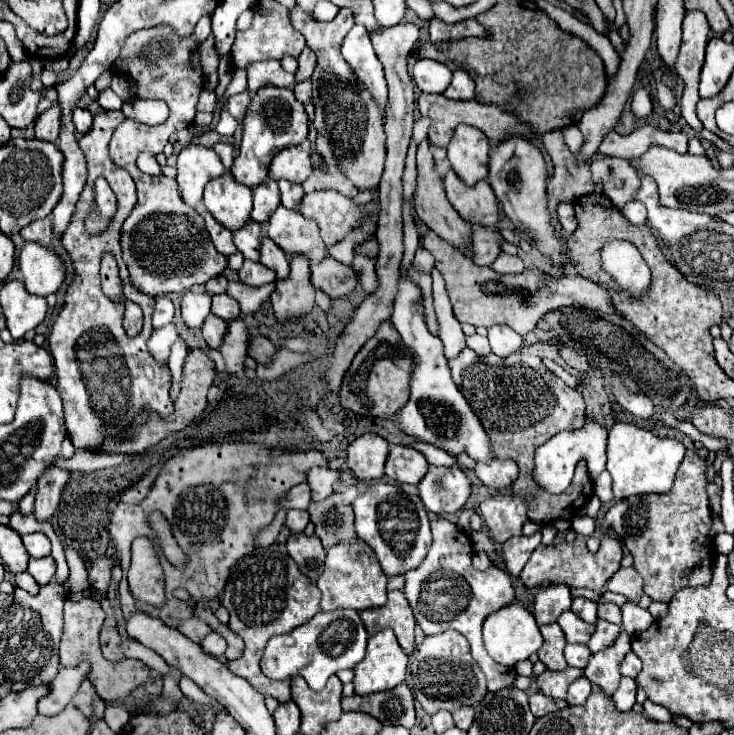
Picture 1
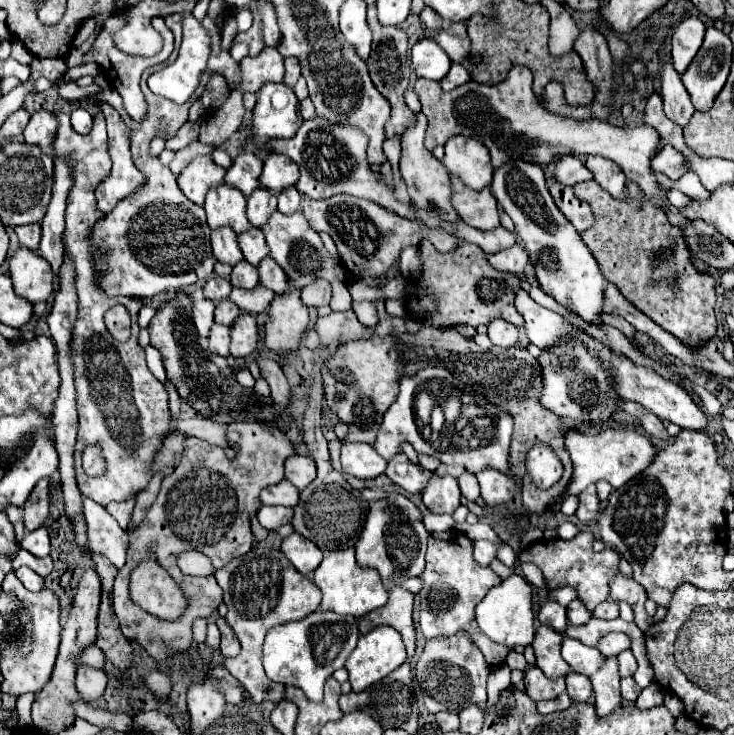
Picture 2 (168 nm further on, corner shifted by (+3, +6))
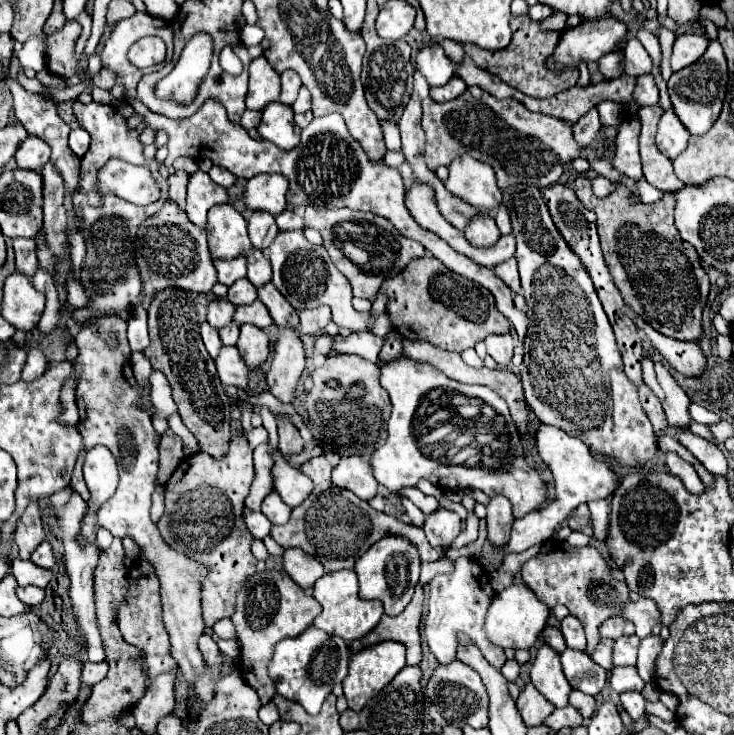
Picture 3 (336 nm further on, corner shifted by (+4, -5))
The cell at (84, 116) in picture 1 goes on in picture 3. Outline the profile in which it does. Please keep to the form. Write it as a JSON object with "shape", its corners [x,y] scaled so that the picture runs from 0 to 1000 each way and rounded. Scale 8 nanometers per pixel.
{"shape":[[[104,174],[104,177],[95,180],[95,204],[98,204],[106,215],[112,215],[112,212],[117,210],[120,196],[123,196],[123,185],[120,185],[120,180],[117,180],[114,174]]]}

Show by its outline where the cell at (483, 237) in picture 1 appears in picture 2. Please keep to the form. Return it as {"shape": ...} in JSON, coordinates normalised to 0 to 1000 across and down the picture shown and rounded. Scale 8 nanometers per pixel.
{"shape":[[[454,265],[451,271],[440,273],[416,268],[410,276],[410,287],[429,314],[443,314],[454,322],[470,366],[484,380],[516,377],[527,371],[533,361],[541,355],[546,339],[568,333],[574,325],[584,325],[590,336],[601,344],[612,344],[614,339],[623,339],[628,331],[617,317],[604,314],[604,309],[584,309],[576,298],[544,295],[541,290],[522,284],[508,273],[478,265]]]}

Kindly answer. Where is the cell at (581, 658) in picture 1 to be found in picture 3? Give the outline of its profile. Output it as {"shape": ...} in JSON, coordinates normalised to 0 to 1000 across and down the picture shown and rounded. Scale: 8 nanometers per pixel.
{"shape":[[[774,882],[763,890],[763,895],[766,895],[768,917],[782,939],[812,947],[823,936],[826,912],[817,909],[815,903],[809,903],[798,887]]]}

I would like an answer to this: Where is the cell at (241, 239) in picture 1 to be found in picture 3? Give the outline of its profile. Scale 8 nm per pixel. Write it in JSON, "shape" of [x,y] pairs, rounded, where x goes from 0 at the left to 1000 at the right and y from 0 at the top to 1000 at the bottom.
{"shape":[[[343,337],[335,343],[335,354],[338,354],[338,381],[349,392],[357,392],[360,386],[365,386],[371,376],[371,365],[368,365],[368,356],[360,351],[360,346]]]}

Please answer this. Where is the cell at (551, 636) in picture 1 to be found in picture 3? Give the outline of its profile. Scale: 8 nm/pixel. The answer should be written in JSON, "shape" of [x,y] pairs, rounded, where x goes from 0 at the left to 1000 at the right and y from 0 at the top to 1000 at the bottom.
{"shape":[[[738,879],[730,890],[730,898],[722,912],[725,931],[730,939],[757,963],[774,961],[774,944],[779,941],[766,906],[763,906],[763,890],[755,887],[749,879]]]}

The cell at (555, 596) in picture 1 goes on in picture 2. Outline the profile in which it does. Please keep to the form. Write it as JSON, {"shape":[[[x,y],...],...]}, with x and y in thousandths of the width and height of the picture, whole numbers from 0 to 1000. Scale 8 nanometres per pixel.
{"shape":[[[745,815],[745,818],[737,823],[732,842],[734,842],[740,850],[748,850],[748,853],[753,853],[756,859],[767,861],[770,853],[772,853],[772,829],[770,829],[762,818]]]}

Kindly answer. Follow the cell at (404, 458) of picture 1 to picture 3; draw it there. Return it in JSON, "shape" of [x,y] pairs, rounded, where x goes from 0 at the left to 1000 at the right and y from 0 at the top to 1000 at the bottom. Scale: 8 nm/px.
{"shape":[[[550,664],[550,667],[545,667],[542,672],[559,678],[578,699],[589,699],[589,697],[594,697],[594,694],[599,691],[599,686],[597,686],[597,680],[594,680],[591,675],[575,672],[569,664]]]}

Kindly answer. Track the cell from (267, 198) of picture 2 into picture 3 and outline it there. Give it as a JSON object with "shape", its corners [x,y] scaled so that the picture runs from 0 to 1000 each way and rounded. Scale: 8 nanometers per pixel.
{"shape":[[[346,288],[338,299],[338,321],[343,327],[343,335],[357,343],[373,329],[379,316],[381,313],[373,302],[373,294],[365,288]]]}

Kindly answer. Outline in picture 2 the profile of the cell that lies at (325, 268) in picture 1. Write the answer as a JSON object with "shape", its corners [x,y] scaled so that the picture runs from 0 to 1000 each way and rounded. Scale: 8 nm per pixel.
{"shape":[[[424,385],[410,393],[410,410],[418,418],[448,415],[451,410],[451,388],[448,385]]]}

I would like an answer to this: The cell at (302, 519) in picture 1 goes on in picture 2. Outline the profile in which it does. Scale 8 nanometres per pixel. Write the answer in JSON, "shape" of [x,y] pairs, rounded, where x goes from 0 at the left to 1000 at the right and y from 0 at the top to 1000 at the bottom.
{"shape":[[[356,690],[350,698],[350,706],[356,712],[356,717],[361,717],[364,722],[375,722],[377,717],[394,712],[399,703],[399,693],[396,690]]]}

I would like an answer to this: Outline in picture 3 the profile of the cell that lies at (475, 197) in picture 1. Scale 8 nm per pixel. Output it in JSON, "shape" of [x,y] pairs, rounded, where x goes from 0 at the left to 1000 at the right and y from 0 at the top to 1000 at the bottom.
{"shape":[[[665,291],[649,294],[649,297],[635,307],[632,318],[635,318],[635,327],[638,327],[643,335],[649,335],[649,337],[668,337],[668,335],[673,335],[673,332],[678,329],[678,324],[681,324],[681,313],[678,313],[673,297],[665,294]]]}

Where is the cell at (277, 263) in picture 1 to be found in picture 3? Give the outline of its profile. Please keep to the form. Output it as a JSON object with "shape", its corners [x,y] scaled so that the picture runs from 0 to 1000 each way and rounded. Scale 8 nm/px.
{"shape":[[[371,384],[351,395],[351,408],[357,408],[357,414],[365,419],[376,444],[406,449],[406,422],[401,422],[395,411],[381,397],[376,397]]]}

